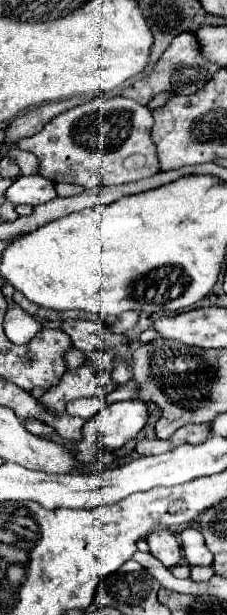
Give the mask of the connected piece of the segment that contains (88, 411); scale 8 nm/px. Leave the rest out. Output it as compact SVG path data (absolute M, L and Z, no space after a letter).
M77 398L71 402L71 414L81 416L85 420L89 420L101 408L105 408L105 400L101 400L101 398Z

